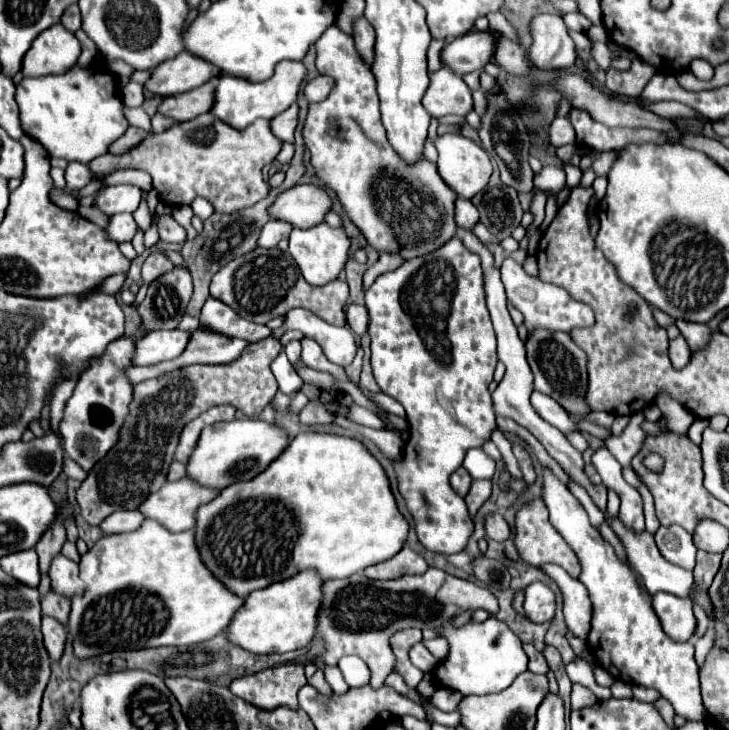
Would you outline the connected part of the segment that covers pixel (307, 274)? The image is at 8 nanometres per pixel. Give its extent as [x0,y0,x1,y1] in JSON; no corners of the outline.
[289,223,351,285]

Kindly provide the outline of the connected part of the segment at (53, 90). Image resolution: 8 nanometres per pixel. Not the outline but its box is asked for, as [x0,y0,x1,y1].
[17,65,127,163]

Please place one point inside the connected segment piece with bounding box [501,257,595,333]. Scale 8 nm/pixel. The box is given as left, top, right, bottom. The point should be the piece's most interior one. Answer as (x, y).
(544, 306)

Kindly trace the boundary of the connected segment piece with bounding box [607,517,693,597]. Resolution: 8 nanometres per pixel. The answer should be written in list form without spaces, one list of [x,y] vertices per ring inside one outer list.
[[[607,517],[607,523],[611,523],[611,529],[621,537],[621,541],[625,545],[625,551],[627,551],[629,563],[633,565],[633,569],[637,569],[641,573],[643,583],[645,583],[645,587],[647,587],[647,591],[651,595],[655,595],[659,591],[665,591],[665,593],[671,593],[671,595],[677,595],[677,597],[689,597],[689,591],[691,591],[691,585],[693,585],[693,573],[689,573],[689,571],[665,561],[665,557],[659,553],[659,549],[655,545],[655,539],[653,539],[651,533],[647,533],[647,531],[633,533],[633,531],[625,529],[619,519],[611,521]]]

